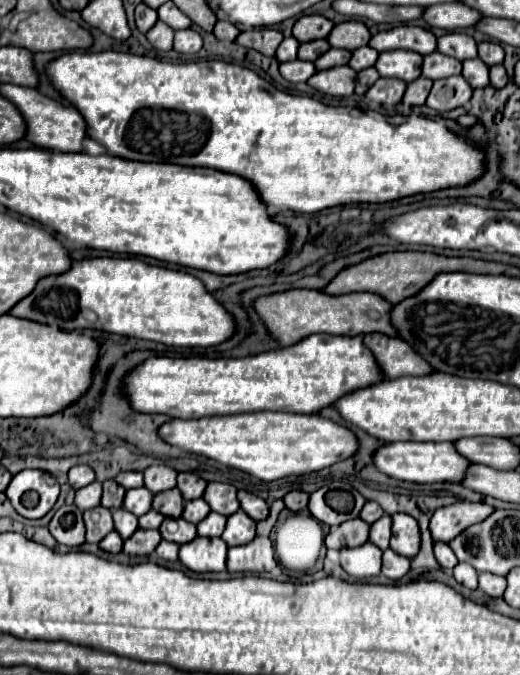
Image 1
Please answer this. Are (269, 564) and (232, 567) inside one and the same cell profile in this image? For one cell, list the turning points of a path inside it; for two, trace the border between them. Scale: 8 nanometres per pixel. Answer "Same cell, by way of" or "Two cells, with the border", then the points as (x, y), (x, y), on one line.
Same cell, by way of (267, 560), (258, 560)

